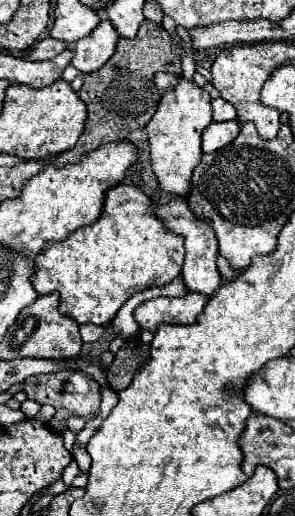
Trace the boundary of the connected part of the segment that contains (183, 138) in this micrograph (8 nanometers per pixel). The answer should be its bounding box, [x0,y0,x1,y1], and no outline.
[146,76,212,200]

